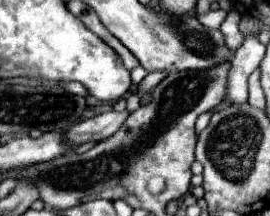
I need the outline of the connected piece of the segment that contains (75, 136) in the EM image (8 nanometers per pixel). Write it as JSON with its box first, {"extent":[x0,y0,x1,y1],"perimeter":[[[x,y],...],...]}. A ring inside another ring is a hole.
{"extent":[66,110,130,146],"perimeter":[[[108,110],[108,112],[102,112],[90,120],[84,120],[76,126],[72,126],[68,132],[66,132],[66,142],[72,144],[72,146],[80,146],[84,142],[90,142],[90,140],[106,140],[108,136],[112,136],[114,132],[118,132],[118,128],[124,124],[124,120],[130,116],[128,110],[122,110],[122,112],[114,112],[114,110]]]}

